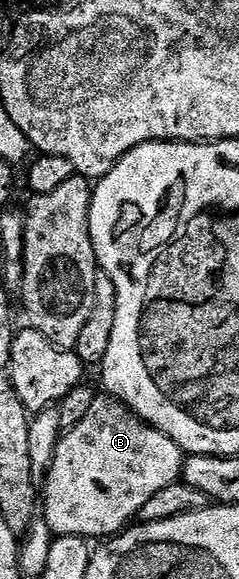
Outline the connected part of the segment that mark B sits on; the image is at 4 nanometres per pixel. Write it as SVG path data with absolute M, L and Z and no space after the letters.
M98 397L95 401L95 405L91 405L91 413L87 413L87 417L83 417L83 421L79 421L79 425L75 425L69 431L64 432L61 436L61 440L57 442L53 464L51 464L48 471L46 471L43 476L44 521L50 531L53 532L54 536L79 535L90 541L101 541L106 537L112 537L126 530L126 528L140 516L143 505L147 505L149 498L155 497L155 493L159 493L159 489L167 489L167 485L176 483L181 479L182 466L182 449L179 445L175 445L175 441L171 441L171 437L159 433L159 429L155 429L149 423L144 423L144 421L141 420L127 404L121 402L121 400L112 397Z

